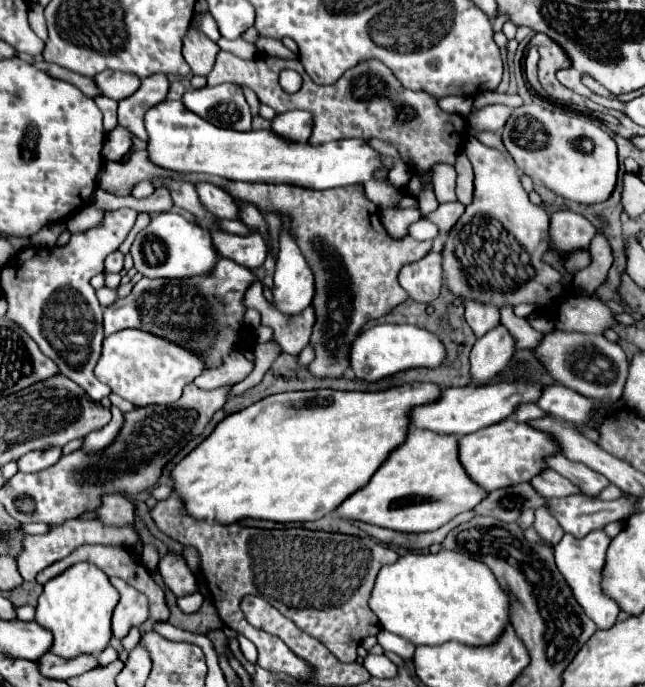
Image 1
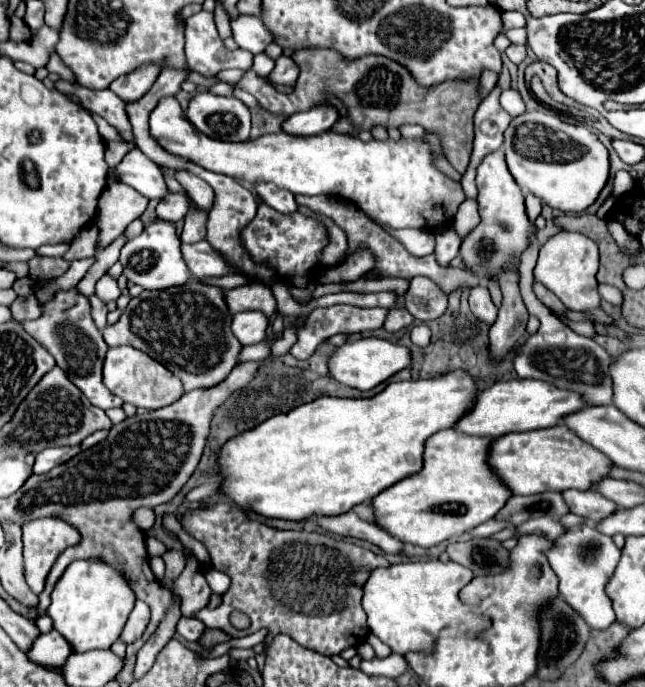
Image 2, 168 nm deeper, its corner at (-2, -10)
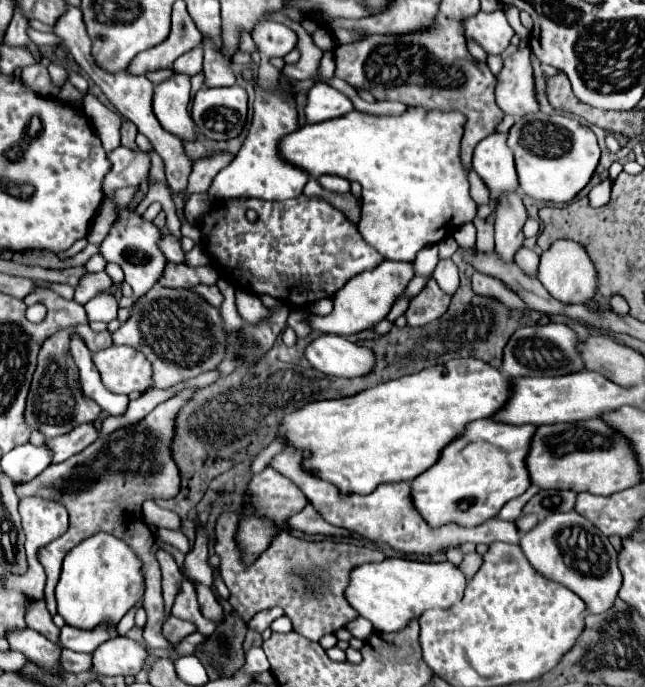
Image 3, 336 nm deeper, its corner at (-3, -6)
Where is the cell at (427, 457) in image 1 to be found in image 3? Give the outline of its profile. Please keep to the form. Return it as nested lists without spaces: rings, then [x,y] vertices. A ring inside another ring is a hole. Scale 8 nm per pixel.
[[[479,419],[467,425],[463,437],[447,445],[441,459],[411,483],[417,511],[431,527],[459,523],[475,527],[497,517],[501,507],[523,495],[531,481],[527,475],[527,451],[537,425],[509,425],[493,419]]]

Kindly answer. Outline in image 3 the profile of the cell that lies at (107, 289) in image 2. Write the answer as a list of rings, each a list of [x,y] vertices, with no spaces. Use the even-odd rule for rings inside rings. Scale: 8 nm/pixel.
[[[99,293],[97,297],[93,297],[87,305],[85,305],[85,311],[87,311],[87,319],[89,323],[93,321],[103,321],[103,323],[109,323],[117,317],[117,301],[113,295],[105,295],[105,293]]]

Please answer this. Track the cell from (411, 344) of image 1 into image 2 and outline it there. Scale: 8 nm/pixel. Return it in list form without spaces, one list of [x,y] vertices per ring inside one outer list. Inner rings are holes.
[[[366,337],[366,339],[358,339],[354,343],[344,343],[342,347],[338,347],[334,355],[330,357],[328,367],[332,377],[340,381],[342,385],[356,387],[360,391],[370,391],[382,381],[386,381],[388,377],[392,377],[394,373],[406,369],[410,363],[412,363],[412,351],[408,347],[400,343],[390,343],[386,339],[378,339],[378,337]]]

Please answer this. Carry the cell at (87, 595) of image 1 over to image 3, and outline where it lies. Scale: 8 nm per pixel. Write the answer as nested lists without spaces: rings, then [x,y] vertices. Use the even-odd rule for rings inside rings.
[[[95,533],[75,545],[63,559],[61,579],[55,589],[57,611],[73,627],[95,629],[105,619],[119,623],[121,617],[143,597],[143,591],[143,561],[135,551],[109,533]]]

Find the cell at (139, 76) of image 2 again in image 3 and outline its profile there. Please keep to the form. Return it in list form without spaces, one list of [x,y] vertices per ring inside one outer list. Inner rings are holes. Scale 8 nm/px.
[[[177,1],[173,5],[173,21],[171,21],[169,37],[163,43],[139,53],[129,63],[127,69],[133,75],[145,75],[147,71],[171,67],[171,63],[177,57],[181,57],[183,53],[201,45],[201,41],[203,41],[203,35],[199,29],[195,29],[195,23],[193,23],[191,15],[187,13],[185,1]]]

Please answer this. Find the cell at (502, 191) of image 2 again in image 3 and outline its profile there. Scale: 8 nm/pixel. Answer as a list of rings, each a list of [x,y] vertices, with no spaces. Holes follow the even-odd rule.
[[[491,133],[481,139],[473,151],[473,169],[491,189],[491,201],[517,189],[513,153],[507,147],[507,133]]]

